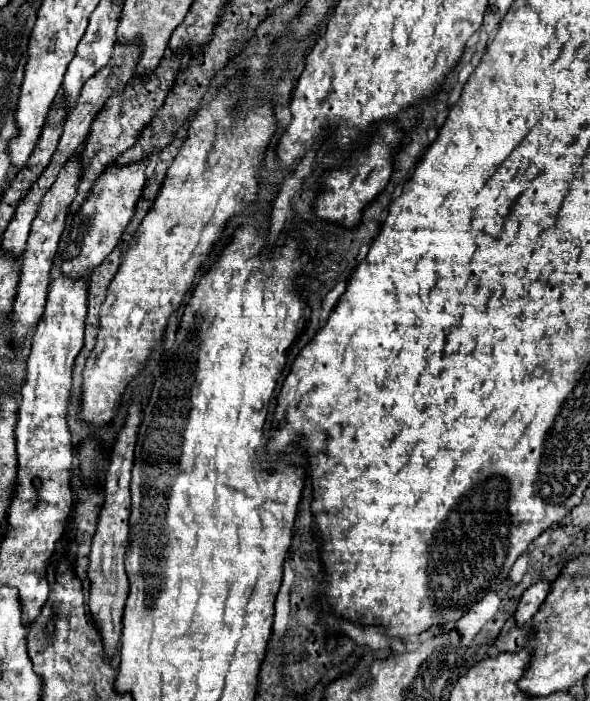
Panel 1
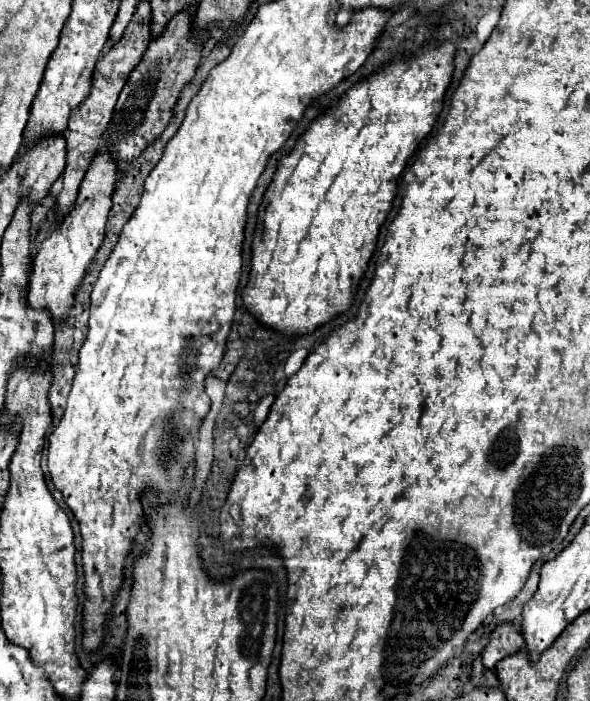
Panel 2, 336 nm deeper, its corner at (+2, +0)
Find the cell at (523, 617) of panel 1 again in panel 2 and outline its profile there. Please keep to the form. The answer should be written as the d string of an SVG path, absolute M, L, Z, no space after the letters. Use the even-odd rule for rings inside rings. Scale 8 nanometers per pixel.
M512 621L500 623L490 633L490 639L482 651L482 663L484 663L484 667L494 669L494 665L500 659L520 651L522 647L524 647L524 639L522 639L522 633L516 629L516 625Z

